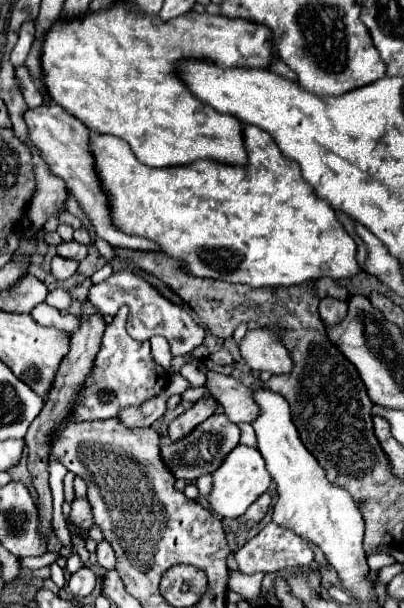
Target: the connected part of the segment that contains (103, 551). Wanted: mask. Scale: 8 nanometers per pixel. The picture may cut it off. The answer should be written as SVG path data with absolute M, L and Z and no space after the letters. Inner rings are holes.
M106 541L98 543L98 551L96 551L96 555L98 555L98 563L100 563L100 567L104 567L104 569L108 569L108 571L114 569L116 557L114 557L114 551L112 551L110 543L106 543Z

